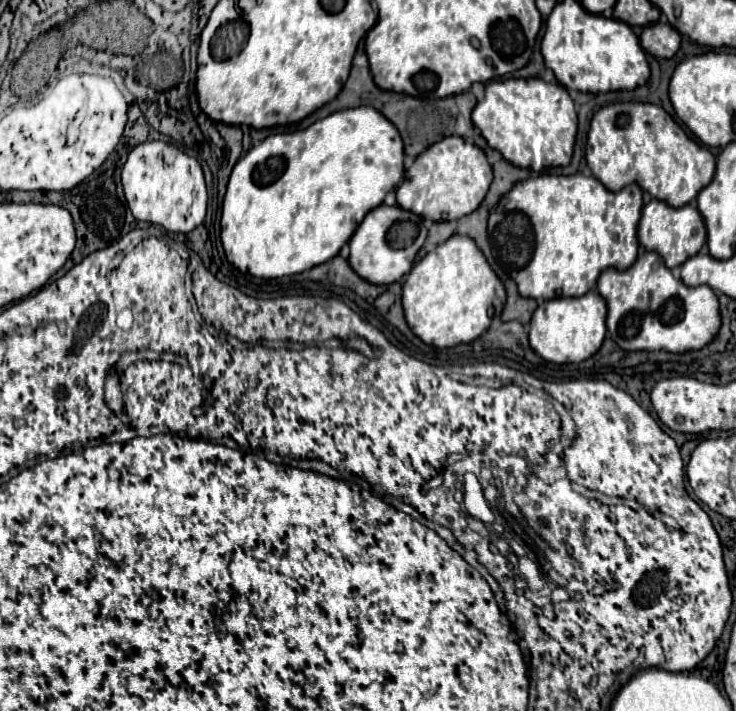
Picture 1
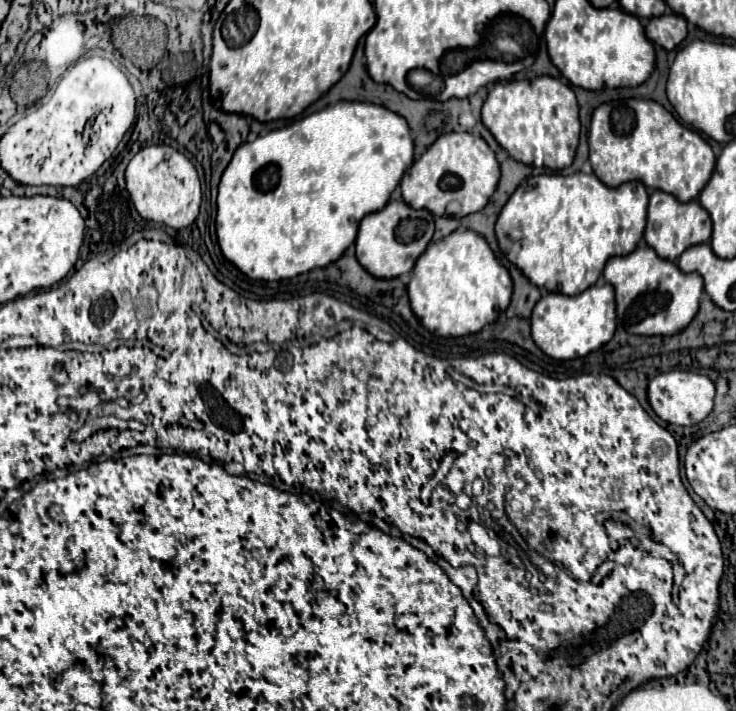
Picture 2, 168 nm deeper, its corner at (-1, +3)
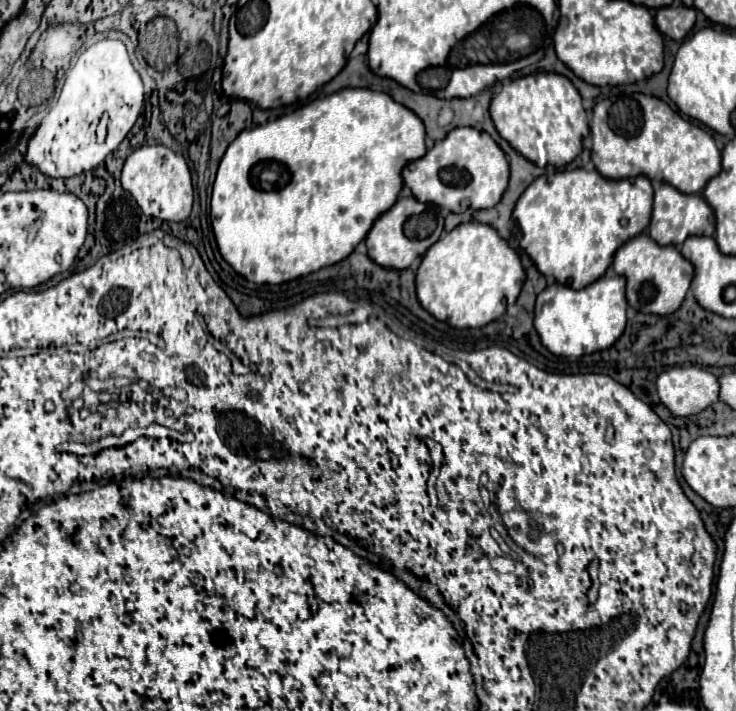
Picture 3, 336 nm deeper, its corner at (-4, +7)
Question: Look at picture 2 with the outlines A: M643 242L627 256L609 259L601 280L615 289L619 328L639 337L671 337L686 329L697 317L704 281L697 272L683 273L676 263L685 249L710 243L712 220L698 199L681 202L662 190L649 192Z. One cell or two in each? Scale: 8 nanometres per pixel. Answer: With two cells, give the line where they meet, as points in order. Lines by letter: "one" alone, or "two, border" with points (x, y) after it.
A: two, border (644, 243), (648, 244), (660, 256), (675, 262)

